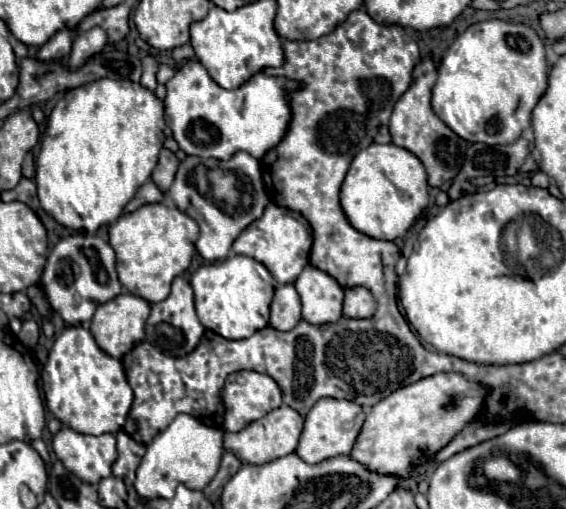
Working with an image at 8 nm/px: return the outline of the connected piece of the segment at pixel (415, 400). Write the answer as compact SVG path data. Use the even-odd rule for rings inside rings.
M454 371L436 373L436 375L430 375L430 377L424 377L416 383L410 383L402 389L396 389L394 393L390 393L388 397L378 401L378 405L372 407L372 411L368 413L368 417L364 421L364 427L358 435L358 441L356 441L350 457L354 457L358 463L366 465L368 469L374 469L374 471L380 471L380 473L402 475L402 479L426 475L434 469L434 461L432 461L434 453L438 449L442 449L442 445L446 445L454 435L458 435L468 421L478 417L478 413L484 407L484 399L486 399L488 393L490 393L490 389L484 387L482 383L468 381L464 375L454 373Z

